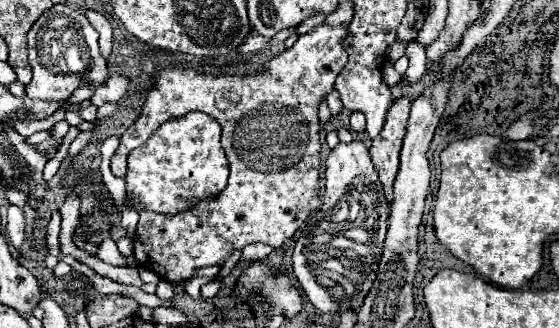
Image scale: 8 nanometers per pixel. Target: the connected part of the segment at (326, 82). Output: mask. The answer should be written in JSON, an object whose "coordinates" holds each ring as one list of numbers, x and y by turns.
{"coordinates":[[322,23,314,31,300,35,290,49,266,61,264,69,252,75,212,75,174,65,158,69,154,85,146,91,142,113,120,137,120,145,110,161,112,173,116,177,124,177,128,151,144,145,146,139,164,121,186,115,190,111,202,111,212,115,222,127,222,147,230,161,230,179,228,187,218,197,202,201,200,205,194,205,192,209,178,215,160,215,144,211,144,207,140,207,136,199,130,199,140,213,140,221,134,235,134,257,140,267,152,269,156,275,166,277,168,283,184,283,192,279,194,269,216,265,224,261,234,249,242,249,248,243,262,241,272,247,280,247,292,239,292,235,308,219,308,215,320,207,318,107,334,89,334,81,346,65,348,55,342,47,344,35,346,27,328,27]]}

